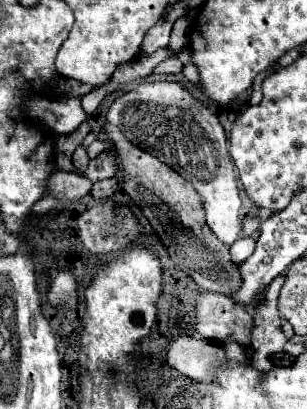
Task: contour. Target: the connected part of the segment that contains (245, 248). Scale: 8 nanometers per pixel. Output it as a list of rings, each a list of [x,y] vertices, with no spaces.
[[[243,237],[239,241],[233,243],[233,247],[229,247],[229,255],[231,255],[231,261],[233,263],[241,263],[243,259],[247,259],[255,249],[255,239],[251,237]]]

